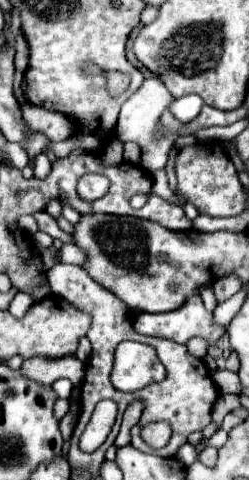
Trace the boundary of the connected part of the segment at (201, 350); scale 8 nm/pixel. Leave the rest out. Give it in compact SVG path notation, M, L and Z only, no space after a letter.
M192 338L188 341L186 346L188 348L189 353L191 353L191 355L196 358L203 359L207 354L208 345L206 341L202 338Z

